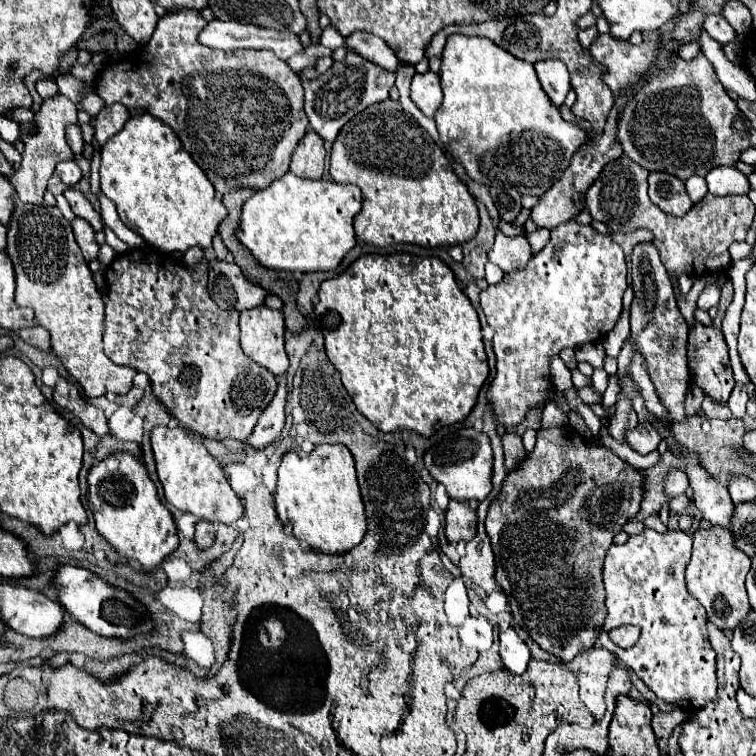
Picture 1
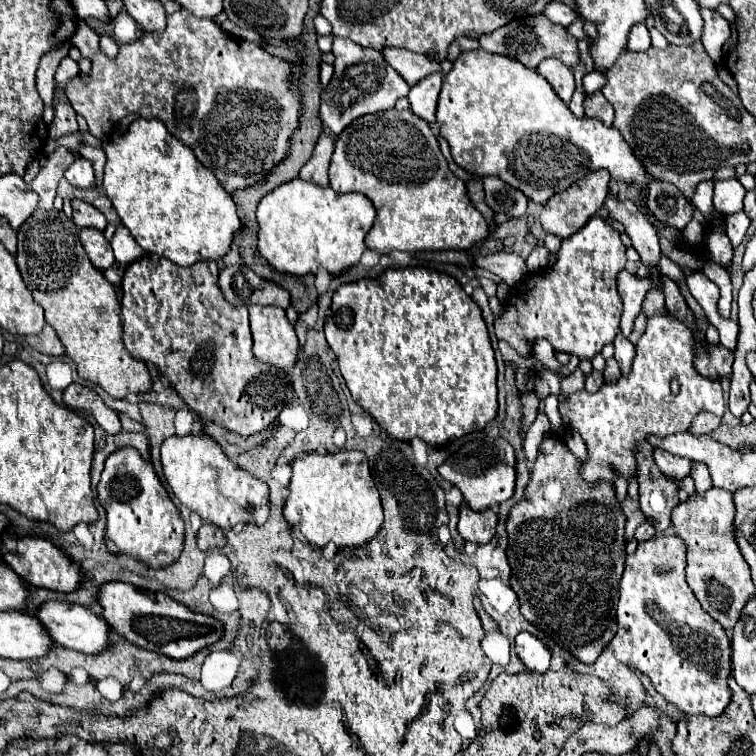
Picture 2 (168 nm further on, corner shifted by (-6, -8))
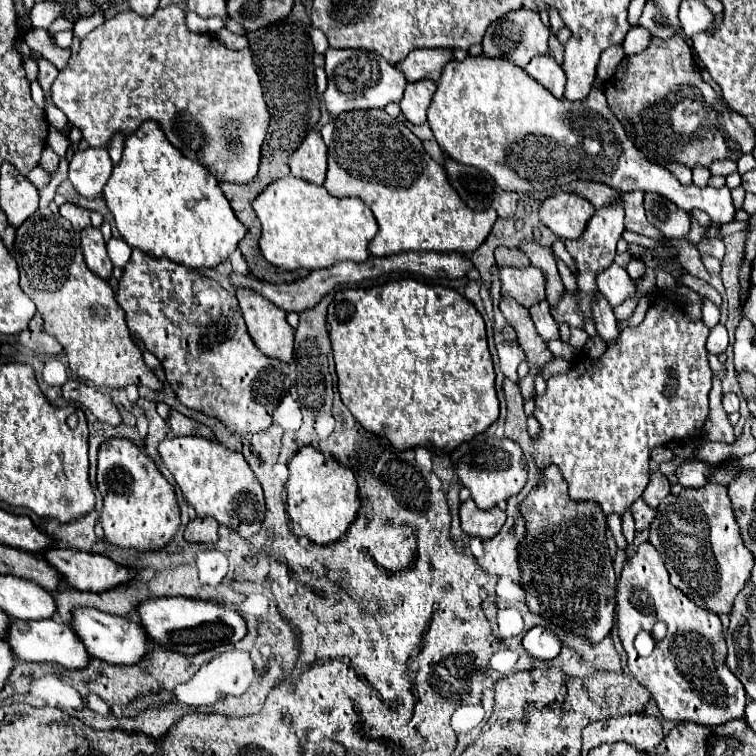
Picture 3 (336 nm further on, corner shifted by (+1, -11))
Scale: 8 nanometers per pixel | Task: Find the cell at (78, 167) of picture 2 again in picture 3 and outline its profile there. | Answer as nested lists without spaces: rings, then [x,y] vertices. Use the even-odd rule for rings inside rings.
[[[89,147],[85,151],[77,151],[69,163],[69,179],[77,193],[87,199],[95,199],[101,195],[103,185],[111,177],[113,161],[103,147]]]

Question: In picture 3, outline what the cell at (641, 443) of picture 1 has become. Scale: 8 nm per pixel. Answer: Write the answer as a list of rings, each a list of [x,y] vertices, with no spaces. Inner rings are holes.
[[[689,461],[689,463],[683,463],[677,469],[679,483],[683,487],[701,487],[709,479],[709,471],[715,471],[715,465],[709,463],[709,461]]]

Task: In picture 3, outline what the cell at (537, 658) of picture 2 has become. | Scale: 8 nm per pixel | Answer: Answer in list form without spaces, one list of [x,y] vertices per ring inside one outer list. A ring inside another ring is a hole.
[[[531,627],[525,637],[523,637],[523,647],[529,651],[529,655],[533,655],[535,659],[541,661],[549,661],[555,659],[561,651],[561,641],[555,633],[551,633],[549,629],[543,627]]]

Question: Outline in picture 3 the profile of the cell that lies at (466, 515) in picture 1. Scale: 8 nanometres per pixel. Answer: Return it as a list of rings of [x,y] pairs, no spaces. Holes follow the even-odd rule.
[[[473,499],[465,501],[461,505],[461,527],[467,535],[471,537],[481,537],[481,539],[491,539],[493,535],[497,535],[507,519],[505,511],[501,511],[499,507],[495,509],[489,509],[489,511],[481,511]]]

